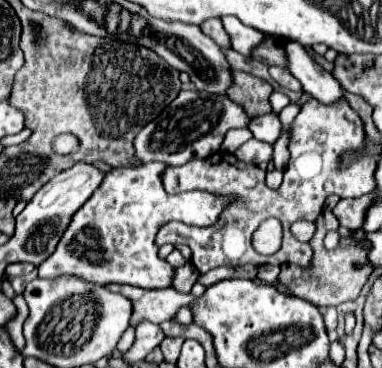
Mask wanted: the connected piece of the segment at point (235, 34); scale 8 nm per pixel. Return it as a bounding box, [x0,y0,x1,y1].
[222,16,264,56]

